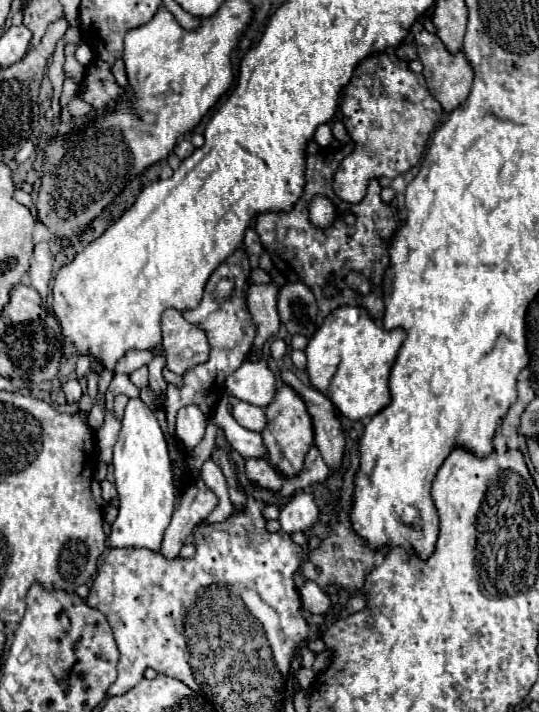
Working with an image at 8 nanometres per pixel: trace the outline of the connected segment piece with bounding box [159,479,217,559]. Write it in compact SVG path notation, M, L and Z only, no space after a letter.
M195 479L187 491L179 497L179 505L173 519L165 531L161 543L161 555L167 559L177 559L187 535L217 507L215 493L201 481Z

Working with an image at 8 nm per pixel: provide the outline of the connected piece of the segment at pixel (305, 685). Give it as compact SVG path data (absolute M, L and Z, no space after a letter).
M299 668L295 672L295 676L297 680L299 681L299 685L304 690L309 690L313 686L313 683L315 683L315 677L317 677L317 674L312 669L306 669L306 668Z

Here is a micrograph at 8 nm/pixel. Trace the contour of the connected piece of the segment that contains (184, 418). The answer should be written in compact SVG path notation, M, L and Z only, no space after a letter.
M187 405L187 407L179 409L177 427L175 427L177 441L181 441L181 445L185 449L193 449L195 445L199 445L199 441L205 433L205 425L207 425L207 419L197 405Z

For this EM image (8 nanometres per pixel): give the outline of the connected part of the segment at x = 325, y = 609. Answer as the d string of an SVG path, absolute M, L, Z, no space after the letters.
M305 581L305 585L299 589L301 593L301 601L303 601L303 607L315 615L327 615L331 613L331 599L329 595L319 587L315 585L313 581Z

